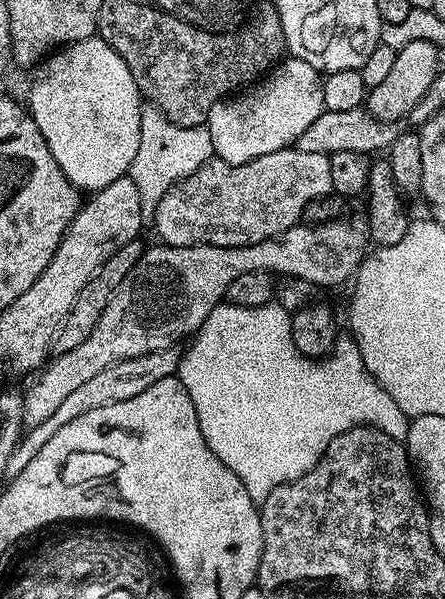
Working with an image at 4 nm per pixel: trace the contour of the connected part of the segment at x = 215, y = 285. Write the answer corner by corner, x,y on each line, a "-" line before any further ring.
347,215
341,217
339,220
333,220
333,221
326,221
322,222
320,224
309,224
309,223
301,223
299,225
295,225
294,227
290,227
281,235
280,237
271,237
270,239
266,239
262,243
254,243
253,245
247,245
246,247
232,247
230,249
227,249
226,247
210,247
209,245
191,245
190,247
174,247
173,245
165,245
163,243
156,243
156,246
153,247
148,247
145,248
144,254
141,255
141,257
138,259
138,263
134,263
134,267
130,271
130,275
126,275
126,279
122,279
122,283
118,283
118,291
114,291
114,295
110,299
110,303
106,305
106,309
102,313
102,317
98,321
97,327
94,327
94,331
90,333
90,338
86,339
85,343
82,343
81,347
74,348
73,351
66,352
66,353
61,353
57,354
48,364
47,367
39,374
41,375
40,378
37,379
36,382
33,383
32,385
32,390
27,390
27,392
24,393
24,424
25,426
31,427
36,424
40,424
45,422
46,419
49,419
50,415
54,413
55,410
61,404
64,402
65,398
68,398
69,394
73,393
73,391
77,390
79,386
81,386
82,383
88,382
89,379
93,378
94,375
98,374
100,371
104,371
106,367
110,367
112,364
118,363
120,360
126,360
126,359
134,359
135,356
142,356
142,355
148,355
150,352
156,352
156,351
162,351
163,349
170,348
172,346
179,346
181,344
180,340
185,337
185,339
191,338
194,334
197,333
198,330
201,329
204,325
204,320
216,310
217,305
221,304
227,298
228,296
228,288
230,287
230,283
234,283
234,279
238,279
238,275
246,275
250,271
258,271
259,269
263,271
263,273
271,273
273,275
279,275
281,278
283,277
297,277
298,279
306,280
306,282
310,283
314,287
320,287
320,285
340,285
343,283
343,281
348,281
351,282
353,278
356,276
356,271
359,269
361,263
364,262
364,258
366,254
369,252
370,249
370,238
368,235
368,223
367,220
363,216
360,217
354,217
354,215

